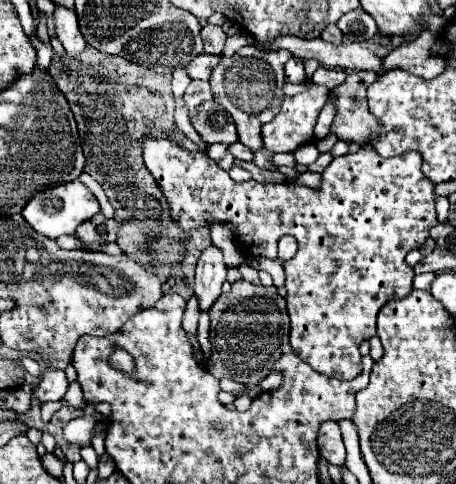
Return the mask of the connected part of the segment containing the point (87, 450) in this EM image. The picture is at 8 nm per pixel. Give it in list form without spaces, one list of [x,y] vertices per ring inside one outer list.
[[[86,444],[81,447],[81,457],[90,468],[98,466],[99,458],[91,444]]]

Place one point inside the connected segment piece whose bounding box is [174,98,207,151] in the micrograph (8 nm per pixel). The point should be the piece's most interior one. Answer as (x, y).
(182, 119)

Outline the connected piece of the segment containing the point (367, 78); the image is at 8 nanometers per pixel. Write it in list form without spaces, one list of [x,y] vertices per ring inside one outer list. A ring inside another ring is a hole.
[[[348,72],[344,84],[340,84],[336,92],[336,118],[330,128],[340,140],[348,144],[368,146],[380,134],[380,120],[368,110],[366,88],[376,82],[378,76],[374,72]]]

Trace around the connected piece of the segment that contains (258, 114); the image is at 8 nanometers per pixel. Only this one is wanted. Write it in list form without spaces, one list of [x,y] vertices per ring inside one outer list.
[[[248,45],[241,48],[234,56],[224,56],[211,74],[210,84],[216,102],[228,108],[228,112],[236,122],[240,142],[252,152],[258,152],[262,148],[260,124],[272,120],[280,110],[280,100],[284,98],[282,92],[284,78],[280,78],[280,68],[286,64],[290,56],[292,54],[284,48],[266,52],[260,50],[258,46]]]

